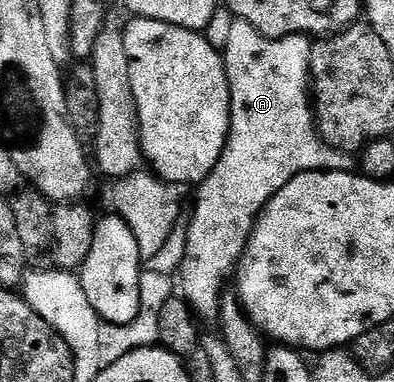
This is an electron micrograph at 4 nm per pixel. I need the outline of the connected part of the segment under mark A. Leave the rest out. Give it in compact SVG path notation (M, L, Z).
M236 19L229 32L224 33L223 59L231 90L231 126L223 154L211 174L196 189L197 205L189 220L189 233L185 236L185 257L181 260L179 292L194 317L216 321L221 315L221 298L225 279L234 275L241 256L253 233L255 218L267 202L291 178L304 172L348 172L355 160L344 148L332 148L321 139L315 123L315 108L311 103L310 37L284 36L278 40L267 38L246 20Z

